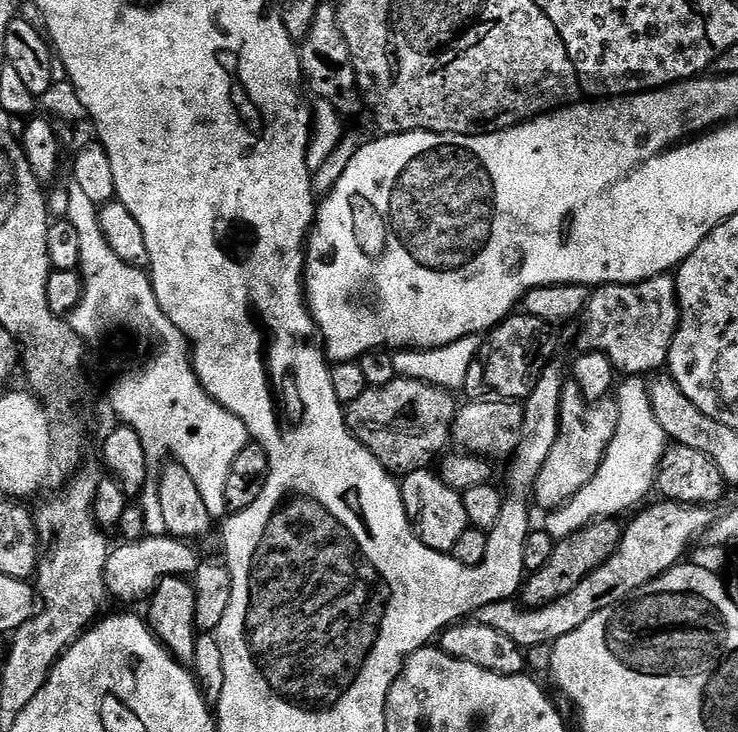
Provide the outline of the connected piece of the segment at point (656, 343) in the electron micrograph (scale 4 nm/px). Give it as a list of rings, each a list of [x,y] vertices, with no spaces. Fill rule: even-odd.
[[[671,275],[655,276],[637,284],[606,284],[597,287],[588,297],[588,305],[584,307],[584,315],[578,324],[579,347],[585,352],[606,354],[617,373],[628,378],[640,378],[645,375],[643,372],[656,374],[667,365],[670,346],[679,325],[680,301],[676,298],[676,281]]]

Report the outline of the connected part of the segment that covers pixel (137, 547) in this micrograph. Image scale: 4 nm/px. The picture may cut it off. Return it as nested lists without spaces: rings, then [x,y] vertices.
[[[145,536],[143,540],[120,542],[109,551],[104,571],[104,585],[111,599],[132,604],[135,600],[147,601],[165,576],[195,572],[198,555],[191,543],[177,540],[175,536]]]

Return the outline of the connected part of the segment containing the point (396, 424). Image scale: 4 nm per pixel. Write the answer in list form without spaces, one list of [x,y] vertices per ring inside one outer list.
[[[397,378],[388,385],[368,387],[360,397],[354,398],[354,402],[346,406],[344,423],[356,441],[366,446],[386,471],[407,474],[429,467],[431,460],[435,461],[450,444],[452,423],[458,411],[458,403],[452,396],[455,395],[446,388],[421,380]]]

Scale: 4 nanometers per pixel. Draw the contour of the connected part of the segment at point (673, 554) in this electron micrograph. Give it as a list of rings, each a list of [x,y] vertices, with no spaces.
[[[672,500],[659,503],[649,503],[640,510],[645,512],[637,511],[631,517],[633,520],[629,522],[628,528],[626,524],[623,529],[620,544],[614,554],[610,554],[610,558],[602,562],[598,570],[582,578],[582,582],[578,582],[570,594],[562,594],[558,602],[550,602],[541,608],[525,608],[523,603],[515,599],[490,602],[490,606],[482,606],[475,612],[475,623],[499,630],[501,634],[506,634],[506,638],[510,638],[510,642],[525,650],[540,648],[543,644],[551,646],[558,638],[574,634],[574,630],[578,630],[582,622],[594,618],[598,610],[620,604],[627,596],[634,594],[634,590],[654,582],[654,578],[666,574],[685,559],[684,551],[695,540],[699,541],[703,537],[714,519],[713,509],[708,506],[676,504]]]

